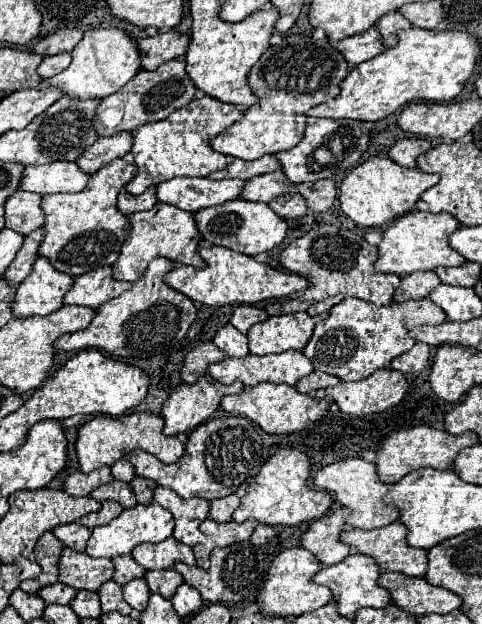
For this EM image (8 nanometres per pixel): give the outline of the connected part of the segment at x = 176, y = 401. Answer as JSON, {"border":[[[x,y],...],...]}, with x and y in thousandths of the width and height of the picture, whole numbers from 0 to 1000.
{"border":[[[419,601],[419,607],[411,607],[407,614],[390,617],[390,614],[373,614],[357,630],[353,636],[340,643],[336,649],[336,668],[344,675],[340,681],[340,697],[369,697],[369,694],[386,694],[386,691],[398,691],[402,684],[411,684],[415,678],[432,675],[432,668],[452,655],[456,649],[456,639],[465,633],[494,633],[506,627],[506,617],[485,611],[481,617],[461,617],[452,614],[448,607],[440,607],[440,601]]]}

